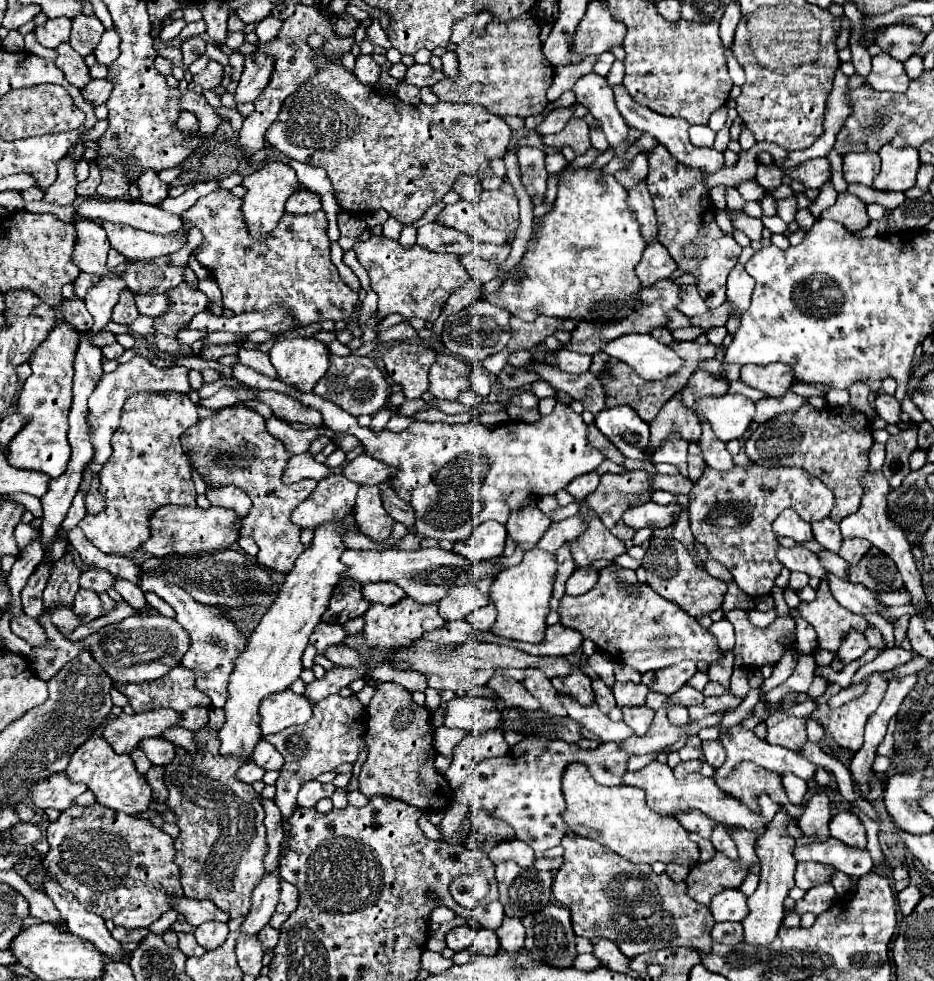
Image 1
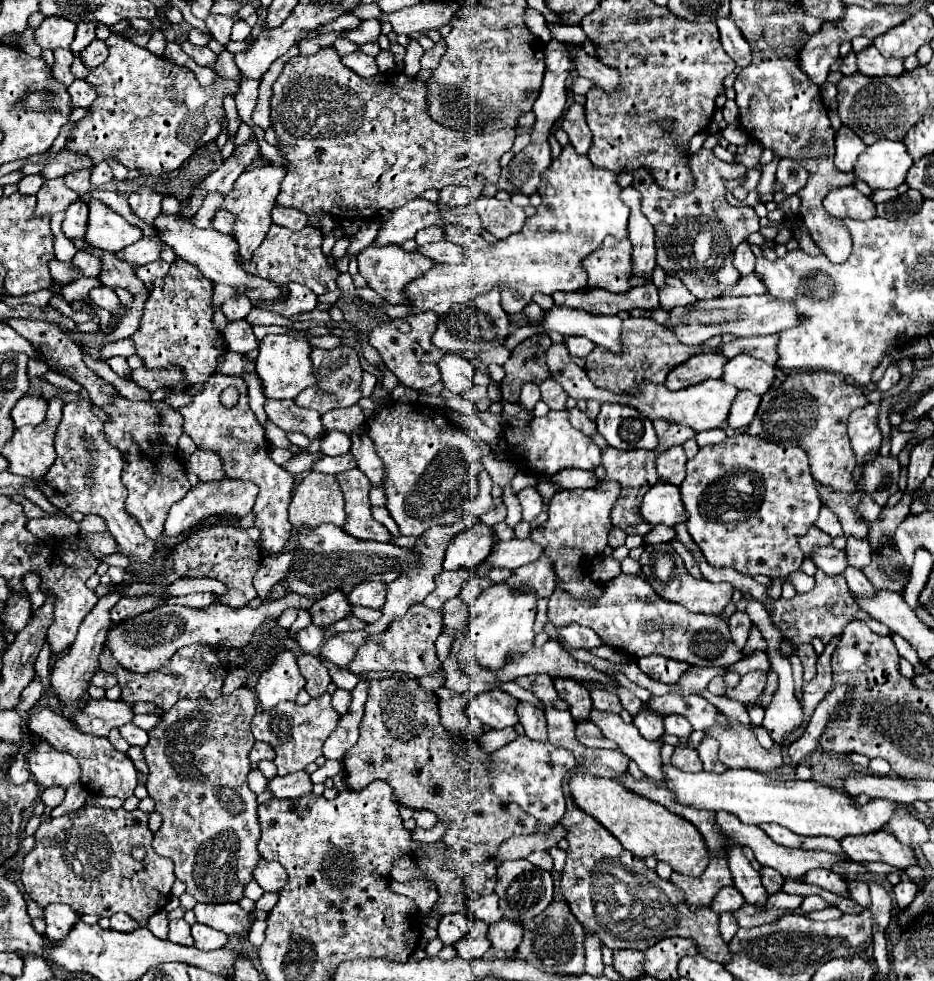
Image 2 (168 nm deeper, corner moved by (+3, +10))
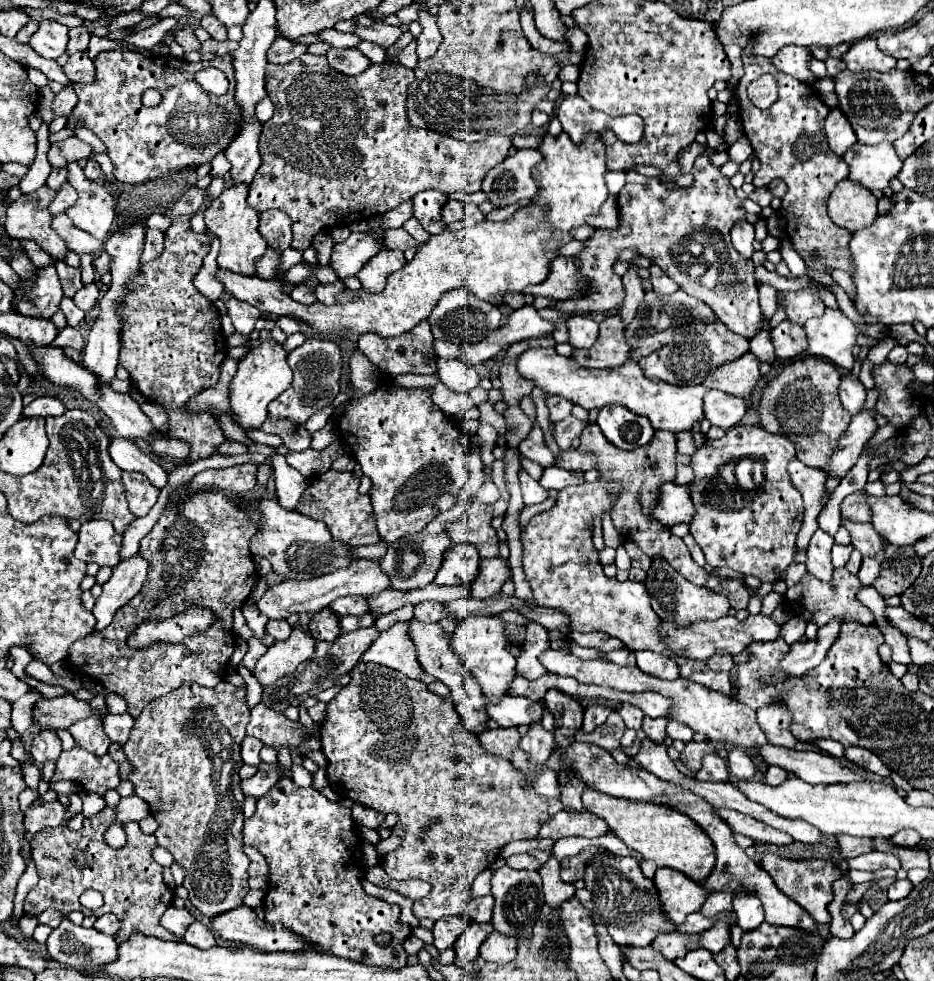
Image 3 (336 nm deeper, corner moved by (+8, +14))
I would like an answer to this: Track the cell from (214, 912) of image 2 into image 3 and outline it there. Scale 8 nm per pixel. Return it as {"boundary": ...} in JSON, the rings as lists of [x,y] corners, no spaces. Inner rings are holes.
{"boundary":[[[248,906],[234,908],[232,912],[222,912],[220,916],[210,918],[212,928],[220,934],[220,938],[230,942],[248,944],[256,950],[264,952],[300,952],[306,948],[306,942],[294,932],[286,930],[280,924],[266,924],[256,916],[256,912]]]}

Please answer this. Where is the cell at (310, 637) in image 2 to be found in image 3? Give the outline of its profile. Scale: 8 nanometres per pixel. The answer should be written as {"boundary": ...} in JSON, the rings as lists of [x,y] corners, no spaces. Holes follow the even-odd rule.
{"boundary":[[[270,620],[266,624],[266,632],[274,636],[276,640],[288,640],[290,636],[290,624],[286,620]]]}

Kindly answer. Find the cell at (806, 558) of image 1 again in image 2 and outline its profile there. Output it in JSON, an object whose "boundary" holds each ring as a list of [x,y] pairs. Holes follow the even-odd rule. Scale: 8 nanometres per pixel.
{"boundary":[[[825,546],[825,548],[817,548],[817,552],[813,552],[813,556],[809,556],[817,568],[821,568],[825,574],[829,576],[837,576],[843,574],[847,568],[847,554],[845,550],[837,550],[833,546]]]}

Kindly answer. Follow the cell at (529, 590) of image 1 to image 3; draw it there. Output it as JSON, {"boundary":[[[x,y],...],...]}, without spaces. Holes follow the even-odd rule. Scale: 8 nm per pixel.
{"boundary":[[[468,616],[458,624],[456,634],[452,636],[452,648],[464,660],[466,668],[472,672],[472,676],[478,680],[484,696],[488,696],[492,702],[498,702],[500,696],[504,696],[510,688],[510,682],[514,680],[514,666],[516,658],[510,652],[508,636],[506,636],[506,622],[498,616]]]}

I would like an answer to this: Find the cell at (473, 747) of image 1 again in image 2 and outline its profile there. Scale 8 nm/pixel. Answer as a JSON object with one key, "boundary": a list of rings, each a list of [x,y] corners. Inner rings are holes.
{"boundary":[[[503,728],[503,730],[489,730],[479,736],[479,744],[485,752],[495,752],[503,748],[505,744],[513,742],[517,738],[517,732],[513,728]]]}

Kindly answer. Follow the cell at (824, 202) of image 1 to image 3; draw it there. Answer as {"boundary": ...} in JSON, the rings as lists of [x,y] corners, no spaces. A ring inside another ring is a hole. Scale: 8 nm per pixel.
{"boundary":[[[748,44],[748,46],[746,46],[746,48],[744,48],[744,58],[742,58],[742,60],[744,60],[744,76],[742,76],[742,78],[740,78],[740,82],[738,82],[738,86],[736,86],[736,96],[738,96],[738,100],[740,100],[740,112],[738,112],[738,114],[740,114],[740,120],[742,120],[742,128],[744,128],[744,134],[746,134],[746,136],[748,136],[748,140],[750,140],[750,144],[752,144],[752,148],[754,148],[754,152],[756,152],[756,154],[758,154],[758,160],[760,160],[760,170],[758,170],[758,172],[756,172],[756,174],[754,174],[754,180],[752,180],[752,182],[754,182],[754,184],[768,184],[768,182],[770,182],[770,180],[772,180],[772,178],[782,178],[782,180],[784,180],[784,182],[786,182],[786,184],[788,184],[788,192],[786,192],[786,194],[784,194],[784,196],[782,196],[782,208],[780,208],[780,214],[782,214],[782,216],[784,216],[784,218],[786,218],[786,222],[788,222],[788,224],[786,224],[786,234],[788,234],[788,238],[790,238],[790,242],[792,242],[792,246],[794,246],[794,248],[796,248],[796,250],[798,250],[798,254],[800,254],[800,256],[802,256],[802,258],[804,258],[804,260],[806,260],[806,264],[808,264],[808,268],[812,268],[812,270],[820,270],[820,272],[824,272],[824,268],[840,268],[840,270],[846,270],[846,272],[850,272],[850,268],[852,268],[852,260],[850,260],[850,250],[848,250],[848,242],[850,242],[850,238],[852,238],[852,234],[850,234],[850,232],[848,232],[848,230],[846,230],[846,228],[840,228],[840,226],[836,226],[836,224],[834,224],[834,222],[832,222],[832,220],[830,220],[830,216],[828,216],[828,212],[826,212],[826,200],[828,200],[828,196],[830,196],[830,192],[832,192],[832,190],[834,190],[834,186],[836,186],[836,184],[838,184],[838,182],[840,182],[840,180],[846,180],[846,178],[848,178],[848,164],[846,164],[846,162],[844,162],[844,160],[840,160],[840,158],[838,158],[838,156],[836,156],[836,154],[832,154],[832,152],[830,152],[830,148],[828,148],[828,140],[826,140],[826,136],[824,136],[824,120],[826,120],[826,116],[828,116],[828,112],[830,112],[830,108],[828,108],[828,106],[826,106],[826,104],[824,104],[824,102],[822,102],[822,100],[820,100],[820,96],[818,96],[818,94],[816,94],[816,92],[812,92],[812,88],[808,88],[808,84],[804,84],[804,82],[800,82],[800,80],[796,80],[796,78],[794,78],[794,76],[788,76],[788,74],[784,74],[784,72],[778,72],[778,70],[776,70],[776,66],[774,66],[774,64],[772,64],[772,60],[770,60],[770,58],[762,58],[762,56],[756,56],[756,54],[752,54],[752,48],[754,48],[754,46],[752,46],[752,44]],[[762,74],[772,74],[772,76],[774,76],[774,78],[776,78],[776,82],[778,82],[778,100],[776,100],[776,102],[774,102],[774,104],[772,104],[772,106],[770,106],[770,108],[768,108],[768,110],[760,110],[760,108],[754,108],[754,106],[752,106],[752,104],[750,104],[750,102],[748,102],[748,98],[746,98],[746,88],[748,88],[748,84],[751,84],[751,82],[753,82],[753,81],[754,81],[754,80],[756,80],[756,78],[758,78],[758,76],[762,76]],[[814,248],[816,248],[816,250],[818,250],[818,252],[820,252],[820,256],[818,256],[818,262],[808,262],[808,260],[810,260],[810,252],[812,252],[812,250],[814,250]]]}

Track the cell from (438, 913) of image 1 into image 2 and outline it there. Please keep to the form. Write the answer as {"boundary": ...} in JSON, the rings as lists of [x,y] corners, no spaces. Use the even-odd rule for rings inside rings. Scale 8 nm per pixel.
{"boundary":[[[417,880],[417,882],[389,882],[389,888],[395,894],[403,894],[411,898],[421,912],[431,912],[433,904],[437,902],[437,886],[429,884],[429,880]]]}

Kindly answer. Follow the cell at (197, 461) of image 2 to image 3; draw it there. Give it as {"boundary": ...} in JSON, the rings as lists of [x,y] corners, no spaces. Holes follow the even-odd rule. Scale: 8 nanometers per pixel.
{"boundary":[[[180,216],[176,224],[164,232],[162,256],[152,264],[142,264],[142,276],[132,282],[120,348],[120,364],[128,368],[134,386],[148,400],[166,408],[170,416],[168,434],[186,440],[188,448],[192,448],[188,464],[214,456],[226,440],[214,416],[200,414],[192,418],[184,414],[184,404],[196,392],[218,382],[220,364],[226,358],[226,340],[222,336],[218,308],[192,286],[192,278],[208,252],[210,238],[192,232],[186,216]]]}

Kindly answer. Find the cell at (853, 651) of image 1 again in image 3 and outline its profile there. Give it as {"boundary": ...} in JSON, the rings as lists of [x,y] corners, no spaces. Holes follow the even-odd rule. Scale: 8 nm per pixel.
{"boundary":[[[776,700],[776,702],[768,704],[766,708],[760,708],[756,712],[756,718],[758,718],[758,724],[764,730],[764,734],[766,734],[770,744],[786,746],[786,748],[796,748],[798,740],[790,732],[792,712],[788,712],[784,702]]]}

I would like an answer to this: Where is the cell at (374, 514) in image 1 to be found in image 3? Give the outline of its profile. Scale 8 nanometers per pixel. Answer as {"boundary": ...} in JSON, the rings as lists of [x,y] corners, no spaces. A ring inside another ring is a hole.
{"boundary":[[[328,470],[320,476],[314,476],[310,486],[308,486],[308,494],[304,498],[304,502],[300,504],[300,508],[296,508],[298,512],[314,518],[314,520],[322,520],[332,538],[338,542],[344,542],[348,546],[362,546],[362,544],[376,544],[380,540],[380,534],[376,532],[376,518],[370,506],[370,498],[362,496],[358,492],[360,486],[360,478],[354,476],[354,472],[338,472],[338,470]]]}

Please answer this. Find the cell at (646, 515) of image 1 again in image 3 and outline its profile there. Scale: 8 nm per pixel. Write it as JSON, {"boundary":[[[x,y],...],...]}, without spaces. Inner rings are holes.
{"boundary":[[[666,482],[660,486],[660,496],[650,510],[652,518],[662,522],[664,526],[690,522],[694,516],[694,506],[690,500],[690,490],[686,486],[678,486],[674,482]]]}

